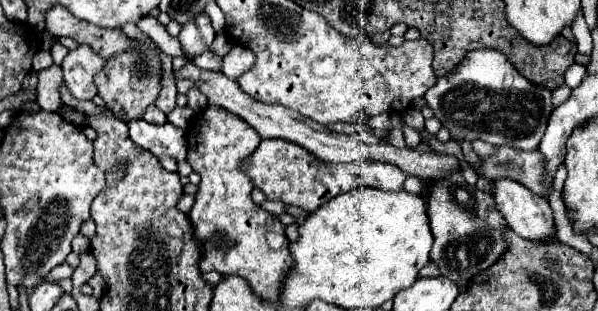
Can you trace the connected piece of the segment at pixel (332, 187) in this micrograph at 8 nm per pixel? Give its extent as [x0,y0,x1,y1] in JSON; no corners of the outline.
[244,138,406,212]

